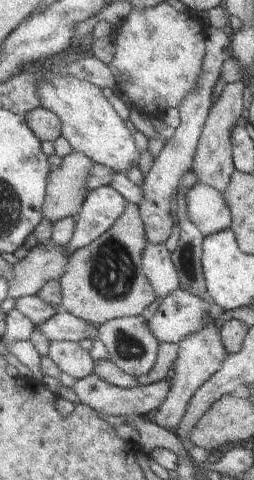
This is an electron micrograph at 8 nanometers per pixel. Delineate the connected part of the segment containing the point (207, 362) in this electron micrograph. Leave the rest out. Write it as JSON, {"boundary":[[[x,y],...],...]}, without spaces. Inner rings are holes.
{"boundary":[[[209,322],[202,331],[185,337],[180,342],[180,351],[171,373],[172,390],[168,398],[158,408],[155,423],[166,430],[176,433],[180,422],[185,418],[192,396],[222,368],[229,352],[223,344],[221,331]]]}

